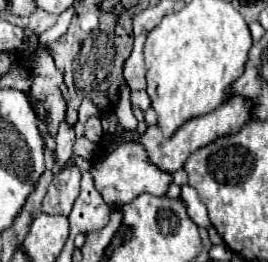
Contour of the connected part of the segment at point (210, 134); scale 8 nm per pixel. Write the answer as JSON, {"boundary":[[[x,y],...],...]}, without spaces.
{"boundary":[[[231,98],[225,104],[221,104],[217,110],[213,110],[205,116],[187,120],[171,138],[165,138],[159,126],[147,126],[147,130],[139,136],[139,144],[147,150],[147,158],[151,164],[159,166],[159,170],[167,170],[167,174],[175,174],[183,166],[183,162],[187,160],[187,156],[191,152],[213,142],[219,136],[237,132],[249,118],[251,118],[251,104],[245,98]]]}

